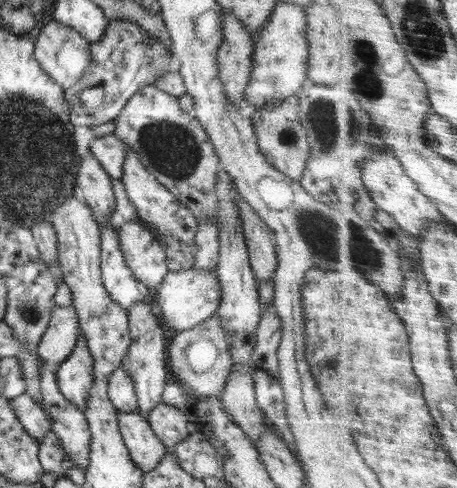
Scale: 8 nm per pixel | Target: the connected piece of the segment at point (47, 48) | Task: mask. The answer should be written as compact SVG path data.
M53 20L39 32L35 40L34 56L41 69L55 80L55 84L65 90L75 86L85 69L89 67L91 63L89 46L90 42L77 33L77 30Z

